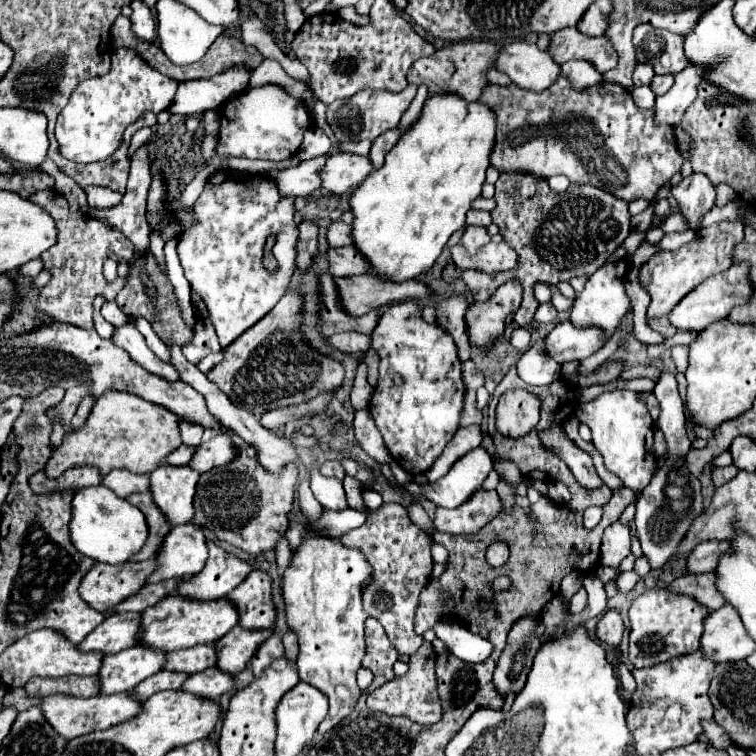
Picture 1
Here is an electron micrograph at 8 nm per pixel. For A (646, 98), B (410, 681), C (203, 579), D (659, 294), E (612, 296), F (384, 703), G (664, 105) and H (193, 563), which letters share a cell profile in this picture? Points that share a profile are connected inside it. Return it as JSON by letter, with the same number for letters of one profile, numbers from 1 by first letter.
{"A":1,"B":2,"C":3,"D":4,"E":5,"F":2,"G":6,"H":7}

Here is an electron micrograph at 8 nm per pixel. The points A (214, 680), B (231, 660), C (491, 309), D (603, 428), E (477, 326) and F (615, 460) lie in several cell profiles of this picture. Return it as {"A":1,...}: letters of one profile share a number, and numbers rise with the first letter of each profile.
{"A":1,"B":2,"C":3,"D":4,"E":3,"F":4}

